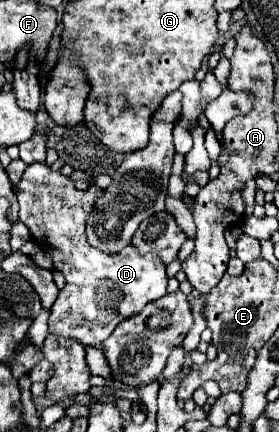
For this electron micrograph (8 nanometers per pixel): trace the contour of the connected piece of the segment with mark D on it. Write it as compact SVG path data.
M46 163L26 167L22 181L16 187L20 221L30 229L34 241L38 241L38 245L52 255L54 269L66 279L66 285L60 289L58 299L50 309L50 333L76 339L84 347L98 347L100 341L108 337L104 331L100 331L106 327L100 323L100 307L116 311L120 315L118 321L138 315L148 303L166 295L168 283L166 267L152 253L142 257L134 245L128 245L116 255L106 255L88 245L84 233L86 217L100 195L100 187L90 187L86 191L76 189L70 177L64 177L60 171L52 171Z

